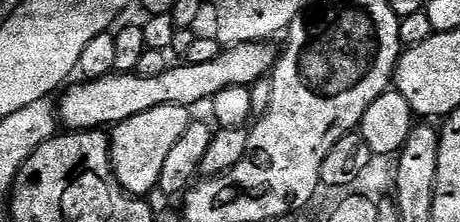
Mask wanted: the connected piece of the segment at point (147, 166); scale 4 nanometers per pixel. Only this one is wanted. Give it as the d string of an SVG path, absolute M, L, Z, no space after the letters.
M179 104L153 106L153 110L145 110L110 129L111 168L125 192L131 193L132 196L147 198L150 197L151 191L154 193L158 189L161 165L165 163L169 149L177 143L177 138L185 134L192 119L191 108L183 108Z

